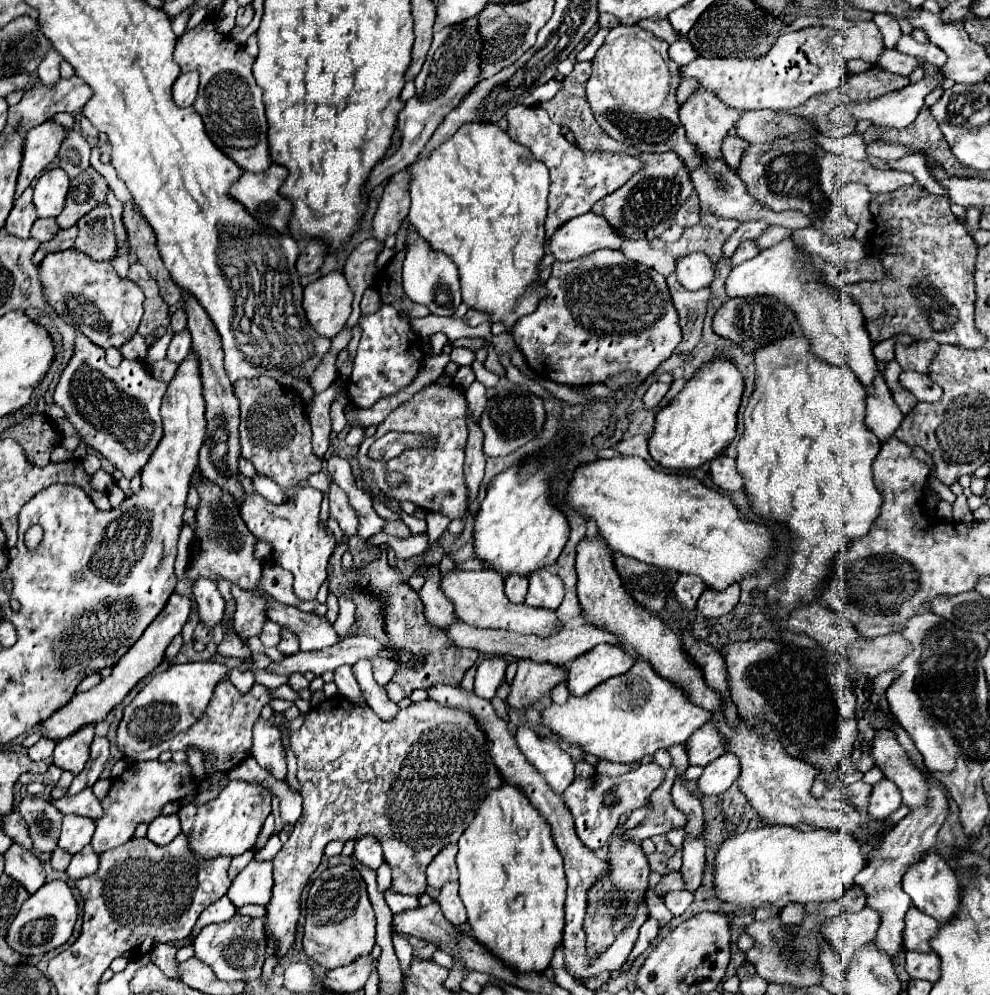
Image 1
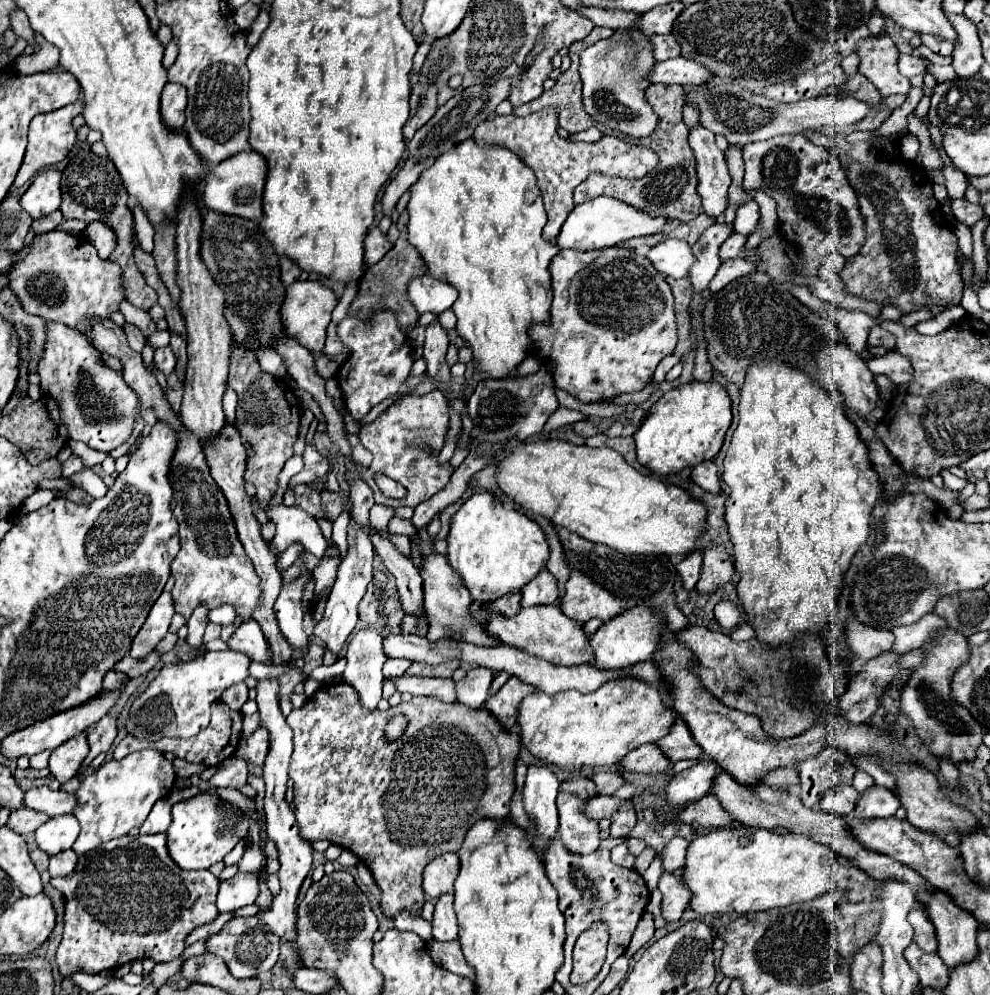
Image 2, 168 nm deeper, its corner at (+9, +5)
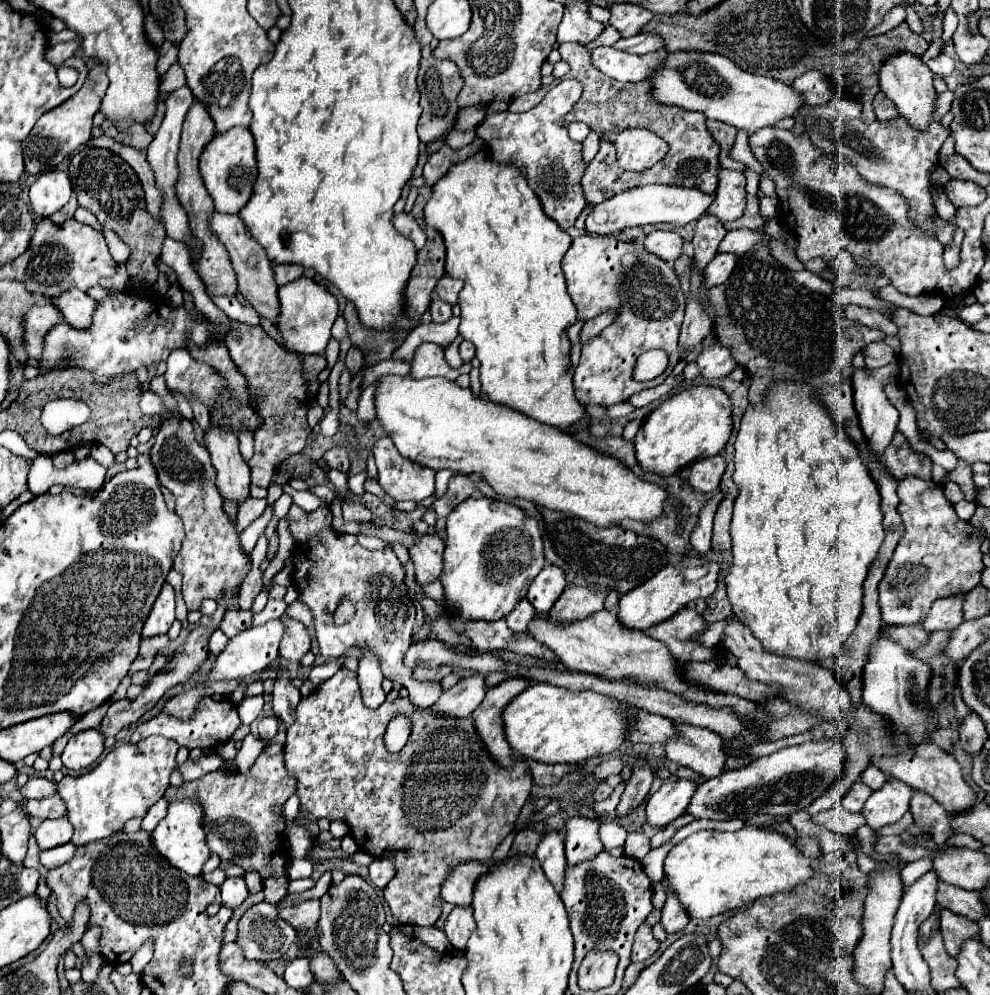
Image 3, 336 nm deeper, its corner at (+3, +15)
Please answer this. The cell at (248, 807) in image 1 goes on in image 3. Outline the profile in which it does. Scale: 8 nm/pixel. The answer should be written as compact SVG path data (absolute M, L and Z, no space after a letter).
M190 797L170 803L168 815L152 831L152 841L154 841L156 849L174 867L186 871L188 875L200 875L202 865L210 859L210 849L206 845L206 833L204 833L204 825L202 825L202 805L198 805L198 801L190 801Z

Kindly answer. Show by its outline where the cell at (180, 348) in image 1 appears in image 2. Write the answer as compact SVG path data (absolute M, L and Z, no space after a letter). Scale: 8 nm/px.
M162 347L162 349L156 349L154 363L168 377L168 375L172 375L172 371L176 367L176 357L174 357L174 353L172 353L170 347Z

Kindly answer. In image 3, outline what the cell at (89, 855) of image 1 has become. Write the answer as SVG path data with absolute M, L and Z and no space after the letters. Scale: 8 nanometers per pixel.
M66 843L66 845L58 845L50 851L42 851L40 853L40 863L46 867L46 869L56 869L60 865L64 865L66 861L70 861L76 853L76 845L72 843Z

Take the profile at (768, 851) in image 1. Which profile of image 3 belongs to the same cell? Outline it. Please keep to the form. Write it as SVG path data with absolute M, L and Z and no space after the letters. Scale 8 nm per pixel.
M744 825L740 831L728 833L728 831L698 831L690 837L686 837L682 843L672 847L664 861L666 879L670 881L670 887L674 893L678 893L684 909L690 917L708 919L716 913L726 913L732 909L740 909L744 905L754 903L758 897L774 895L774 893L786 893L800 885L802 881L808 881L814 875L814 867L810 867L816 861L816 857L802 855L798 843L794 839L788 839L786 835L778 831L768 831L754 825Z

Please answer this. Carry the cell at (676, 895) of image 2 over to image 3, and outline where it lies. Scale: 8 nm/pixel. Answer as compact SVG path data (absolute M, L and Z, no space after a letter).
M668 893L666 903L662 907L662 925L664 925L666 933L676 933L676 931L684 929L688 921L690 921L690 917L682 909L682 903L678 901L678 897L674 897L674 893Z

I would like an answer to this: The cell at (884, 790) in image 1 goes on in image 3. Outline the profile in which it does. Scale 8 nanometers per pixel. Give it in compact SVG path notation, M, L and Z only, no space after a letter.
M890 777L878 791L868 797L862 815L872 829L880 829L884 825L896 823L908 811L910 797L912 789L906 783Z

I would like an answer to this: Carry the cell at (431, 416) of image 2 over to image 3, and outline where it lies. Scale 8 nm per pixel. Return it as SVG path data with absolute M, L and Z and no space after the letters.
M388 435L376 439L372 451L378 467L378 483L392 499L422 501L434 495L436 471L402 457Z

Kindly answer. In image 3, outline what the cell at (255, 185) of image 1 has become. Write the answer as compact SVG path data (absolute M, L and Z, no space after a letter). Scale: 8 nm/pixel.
M232 127L226 133L214 135L200 157L200 173L208 193L214 199L218 213L240 213L240 209L250 201L252 189L258 175L256 145L254 137L246 127Z

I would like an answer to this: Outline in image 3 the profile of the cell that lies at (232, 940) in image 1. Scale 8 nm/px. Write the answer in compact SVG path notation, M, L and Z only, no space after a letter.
M266 901L252 905L238 921L236 943L242 947L244 957L250 961L270 963L280 959L294 941L294 927L280 919L276 907Z

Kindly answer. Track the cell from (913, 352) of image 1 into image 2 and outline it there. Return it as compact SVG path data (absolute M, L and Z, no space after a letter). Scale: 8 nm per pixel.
M874 325L870 329L870 335L868 335L868 343L870 345L884 345L888 347L890 351L894 351L894 343L896 343L896 337L892 333L888 333L886 329L882 329L880 325Z

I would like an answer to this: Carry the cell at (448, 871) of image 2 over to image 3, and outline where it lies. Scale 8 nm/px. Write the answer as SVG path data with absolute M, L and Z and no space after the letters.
M478 861L456 865L454 869L450 869L450 877L446 877L446 881L442 883L442 899L452 905L470 905L474 881L484 871L486 865Z

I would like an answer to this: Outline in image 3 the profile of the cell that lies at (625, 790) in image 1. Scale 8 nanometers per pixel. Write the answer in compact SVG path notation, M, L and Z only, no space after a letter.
M574 815L566 821L566 859L576 865L584 859L596 857L604 847L598 835L600 821Z

